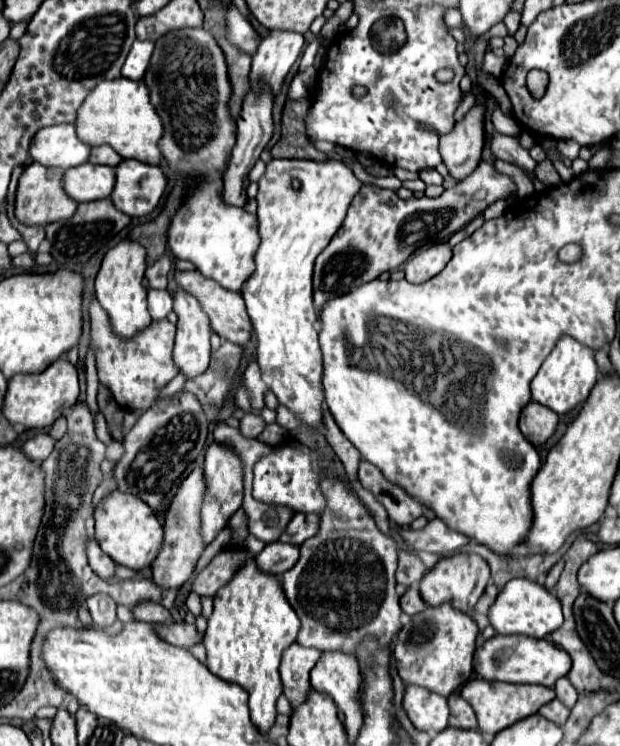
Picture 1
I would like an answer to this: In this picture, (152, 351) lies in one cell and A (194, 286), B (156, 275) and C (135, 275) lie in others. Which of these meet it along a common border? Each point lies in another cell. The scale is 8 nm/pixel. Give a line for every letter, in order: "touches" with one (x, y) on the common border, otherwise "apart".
A: apart
B: apart
C: touches (109, 324)

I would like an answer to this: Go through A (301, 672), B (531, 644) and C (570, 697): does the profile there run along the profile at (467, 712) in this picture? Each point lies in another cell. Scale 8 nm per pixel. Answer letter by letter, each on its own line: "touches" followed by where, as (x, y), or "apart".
A: apart
B: apart
C: apart

